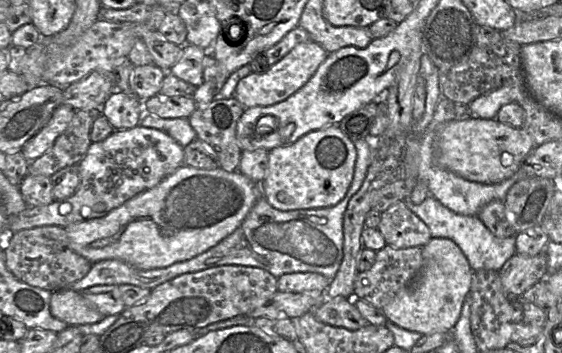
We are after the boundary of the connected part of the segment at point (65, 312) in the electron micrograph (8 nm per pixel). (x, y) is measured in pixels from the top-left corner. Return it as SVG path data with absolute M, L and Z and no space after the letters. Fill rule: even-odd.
M71 289L52 292L50 312L69 326L93 324L105 317L80 292Z

